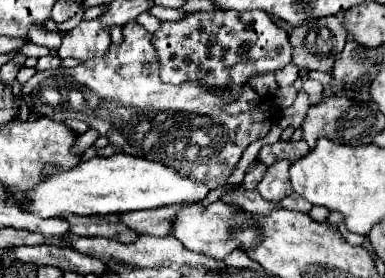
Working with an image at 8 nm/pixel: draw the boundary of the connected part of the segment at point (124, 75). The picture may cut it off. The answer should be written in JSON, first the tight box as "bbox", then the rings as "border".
{"bbox":[26,22,272,188],"border":[[[128,22],[124,26],[124,42],[120,46],[112,44],[102,58],[78,64],[76,68],[38,72],[28,80],[26,92],[32,100],[30,112],[34,112],[36,116],[46,116],[54,122],[66,122],[70,118],[84,120],[90,128],[98,130],[100,136],[106,136],[108,142],[120,148],[124,154],[158,160],[178,170],[190,170],[194,178],[210,182],[210,188],[224,186],[246,146],[258,138],[264,138],[272,126],[272,98],[258,96],[250,86],[244,86],[244,92],[238,96],[238,100],[234,100],[232,104],[224,104],[220,96],[216,96],[200,82],[188,82],[182,86],[164,84],[158,78],[158,62],[150,44],[150,32],[136,22]]]}

